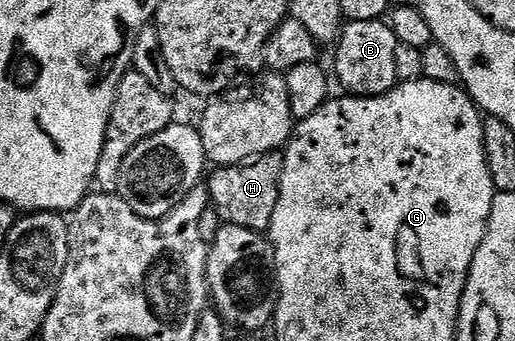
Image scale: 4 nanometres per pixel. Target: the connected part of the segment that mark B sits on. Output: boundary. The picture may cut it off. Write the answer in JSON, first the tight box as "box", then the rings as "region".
{"box":[334,19,400,96],"region":[[[385,19],[352,20],[343,27],[334,52],[334,72],[340,83],[346,87],[345,91],[351,96],[382,96],[398,87],[400,81],[396,74],[396,46],[399,44],[397,34],[393,32]]]}

